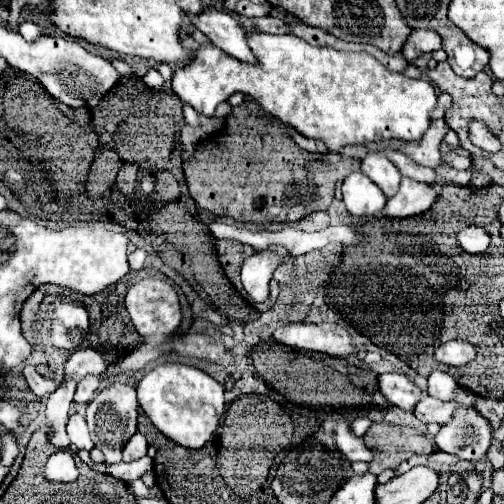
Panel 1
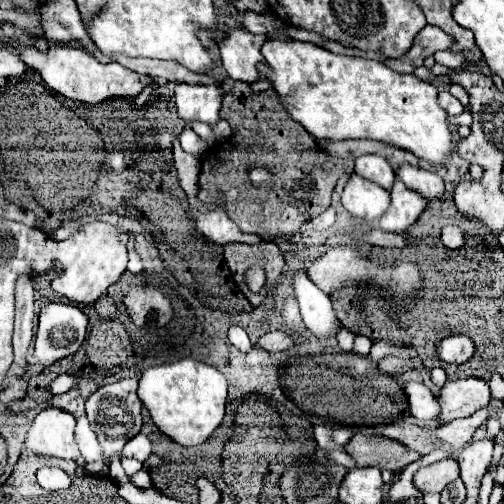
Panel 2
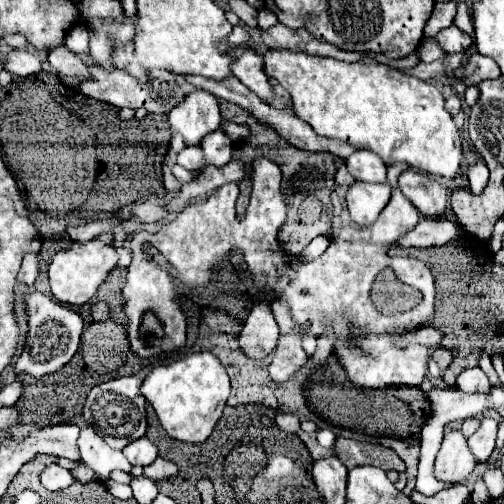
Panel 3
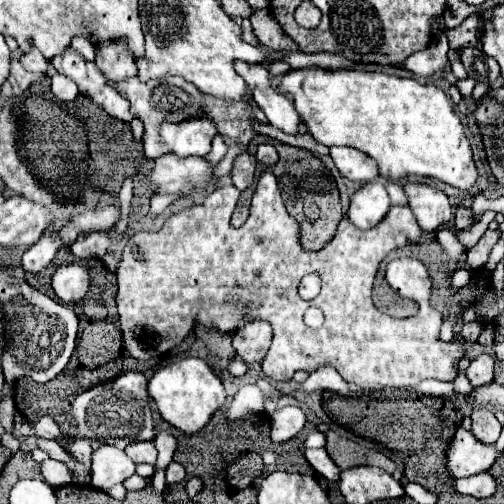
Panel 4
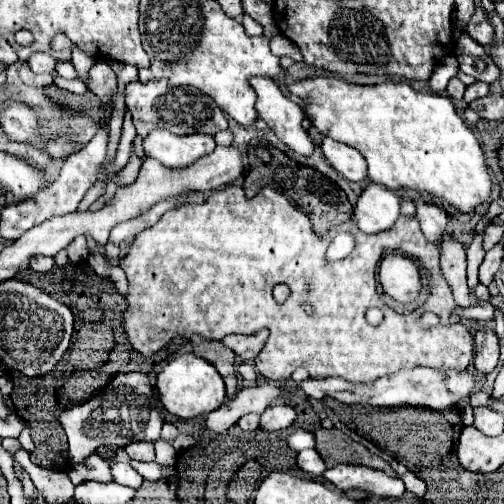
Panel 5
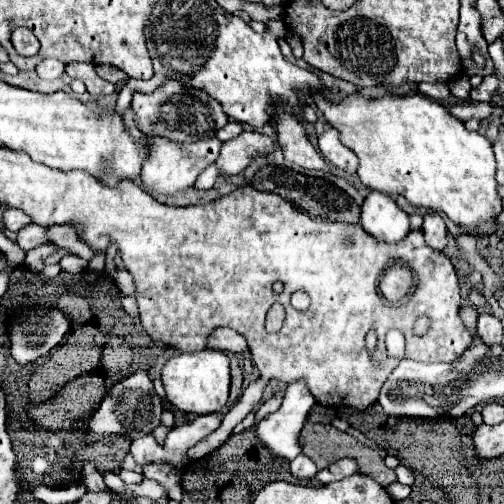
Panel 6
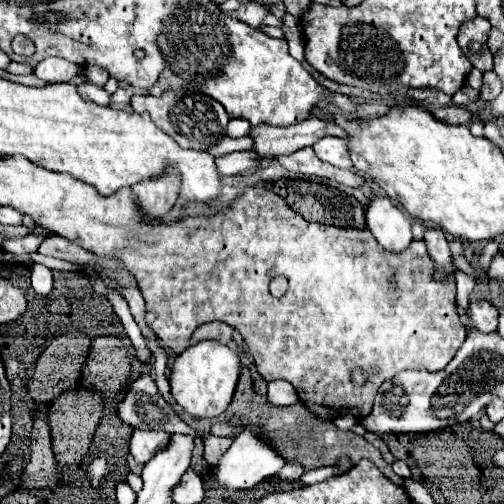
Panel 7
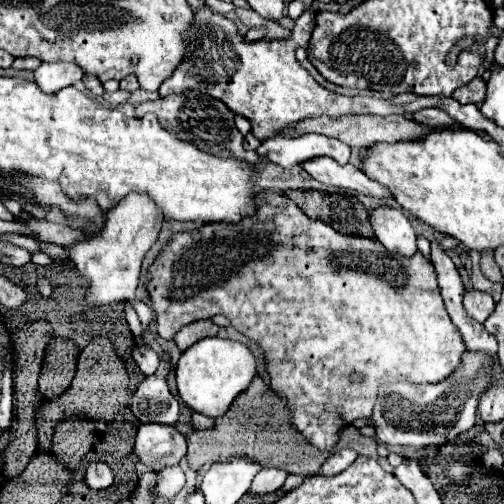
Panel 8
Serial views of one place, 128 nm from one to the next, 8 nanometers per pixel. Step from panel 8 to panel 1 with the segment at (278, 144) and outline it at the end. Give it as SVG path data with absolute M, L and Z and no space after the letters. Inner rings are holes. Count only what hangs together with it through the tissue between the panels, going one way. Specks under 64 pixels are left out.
M378 152L366 154L366 158L362 160L362 172L374 180L374 184L380 186L380 190L390 198L396 194L398 184L400 184L400 172L398 168L384 156Z

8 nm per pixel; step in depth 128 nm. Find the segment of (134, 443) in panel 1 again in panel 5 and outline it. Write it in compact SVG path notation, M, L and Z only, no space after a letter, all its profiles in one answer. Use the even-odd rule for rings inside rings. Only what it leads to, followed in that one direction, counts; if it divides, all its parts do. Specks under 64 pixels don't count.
M136 442L136 444L128 444L126 454L132 460L140 460L140 462L152 462L154 460L154 444L152 442Z

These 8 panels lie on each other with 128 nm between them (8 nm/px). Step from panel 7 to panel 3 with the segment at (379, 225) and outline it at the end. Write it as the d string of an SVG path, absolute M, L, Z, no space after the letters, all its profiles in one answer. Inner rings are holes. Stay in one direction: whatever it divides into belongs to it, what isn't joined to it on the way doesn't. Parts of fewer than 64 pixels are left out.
M354 182L346 194L346 204L352 220L358 226L370 226L390 200L388 184Z

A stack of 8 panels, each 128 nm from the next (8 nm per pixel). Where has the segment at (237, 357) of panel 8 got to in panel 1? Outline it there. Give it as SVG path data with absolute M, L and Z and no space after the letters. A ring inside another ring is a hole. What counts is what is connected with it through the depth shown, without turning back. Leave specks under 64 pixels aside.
M160 364L144 374L136 386L138 402L152 424L170 440L186 448L202 448L216 432L224 414L224 386L210 374L186 364Z

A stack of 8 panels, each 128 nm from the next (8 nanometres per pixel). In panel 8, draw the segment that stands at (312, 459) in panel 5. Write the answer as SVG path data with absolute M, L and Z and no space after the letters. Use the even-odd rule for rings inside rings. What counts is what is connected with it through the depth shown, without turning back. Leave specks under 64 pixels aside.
M264 468L264 470L260 470L260 472L254 476L248 494L250 494L250 496L260 496L260 494L276 492L276 490L284 484L286 476L288 476L288 474L286 474L286 472L280 472L278 468Z

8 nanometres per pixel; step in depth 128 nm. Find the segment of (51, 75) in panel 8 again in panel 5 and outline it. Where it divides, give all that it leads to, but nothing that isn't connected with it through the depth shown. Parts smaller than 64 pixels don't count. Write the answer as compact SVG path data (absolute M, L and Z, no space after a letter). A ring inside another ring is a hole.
M36 52L30 60L28 60L28 64L30 64L30 68L32 68L32 72L36 72L36 74L54 74L54 70L56 70L56 60L50 56L50 54L40 54L40 52Z

